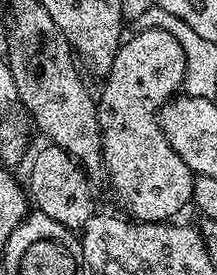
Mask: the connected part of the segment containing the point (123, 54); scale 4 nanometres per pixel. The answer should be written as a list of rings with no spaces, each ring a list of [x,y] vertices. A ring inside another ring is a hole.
[[[171,29],[144,30],[130,38],[121,45],[112,71],[106,76],[108,83],[98,94],[100,132],[104,139],[102,166],[106,174],[108,170],[113,192],[135,221],[166,222],[190,206],[196,184],[186,160],[168,142],[158,117],[164,105],[181,93],[188,61]]]

